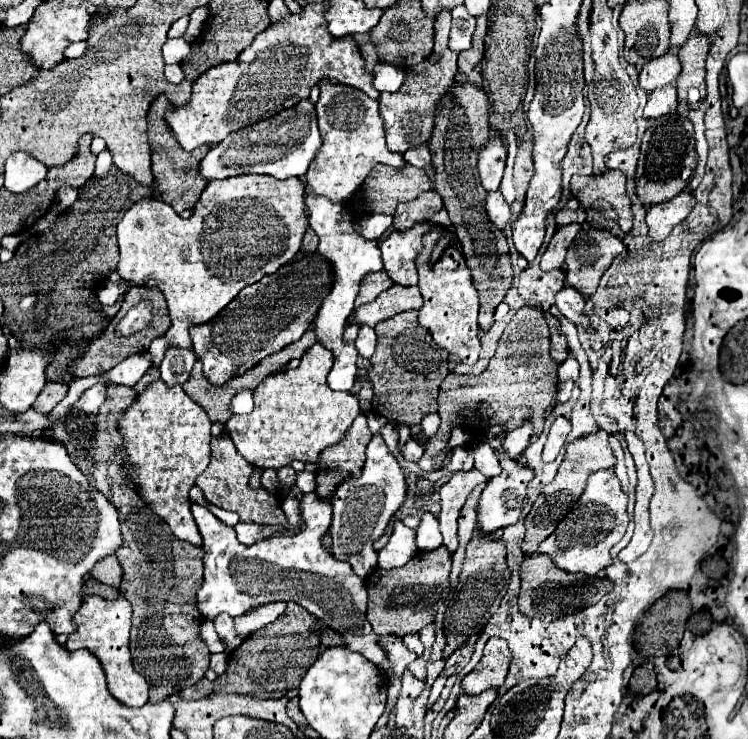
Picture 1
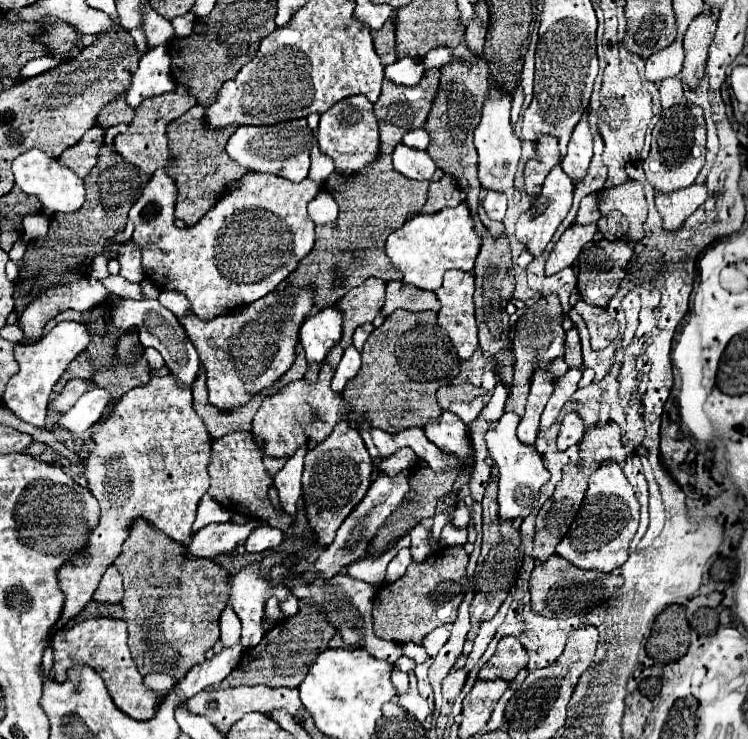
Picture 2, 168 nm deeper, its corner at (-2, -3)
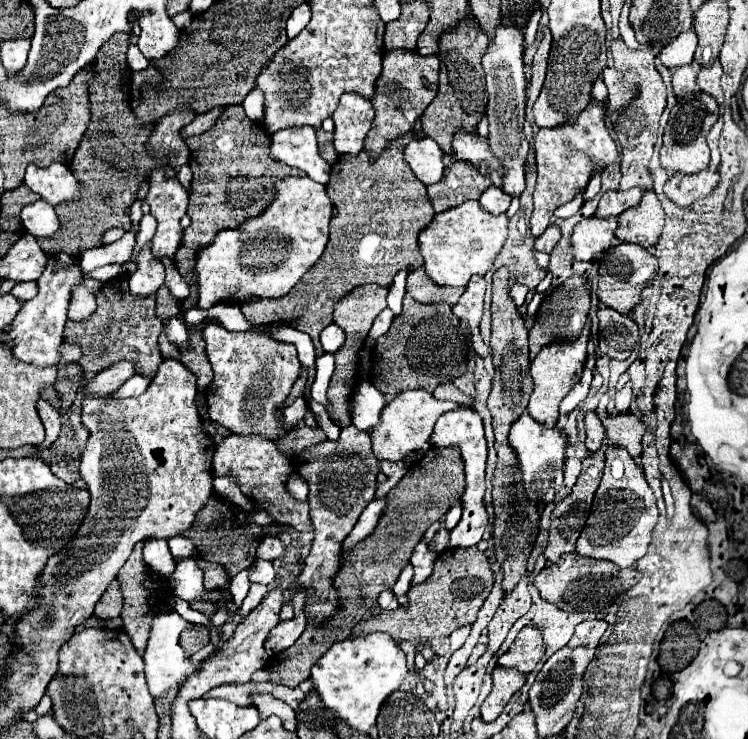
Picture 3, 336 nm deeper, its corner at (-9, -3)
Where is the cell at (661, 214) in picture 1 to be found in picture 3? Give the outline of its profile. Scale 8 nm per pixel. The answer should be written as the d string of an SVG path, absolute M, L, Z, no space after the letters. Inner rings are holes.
M704 168L696 174L676 172L668 178L664 192L672 202L680 204L682 208L688 208L694 200L708 196L716 188L716 184L718 184L718 172L716 170Z

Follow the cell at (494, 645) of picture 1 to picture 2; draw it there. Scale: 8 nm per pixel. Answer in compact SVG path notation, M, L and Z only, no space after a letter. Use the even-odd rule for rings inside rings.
M503 636L497 644L495 654L489 658L489 662L479 670L477 680L505 680L511 682L515 674L527 666L527 652L521 646L521 642L513 636Z

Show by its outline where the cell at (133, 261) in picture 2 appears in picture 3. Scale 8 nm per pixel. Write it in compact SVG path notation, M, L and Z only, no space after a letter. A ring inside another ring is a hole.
M146 214L142 220L140 220L140 232L136 236L136 248L134 248L134 256L132 260L136 260L136 254L152 240L156 232L156 218L152 218L152 214Z

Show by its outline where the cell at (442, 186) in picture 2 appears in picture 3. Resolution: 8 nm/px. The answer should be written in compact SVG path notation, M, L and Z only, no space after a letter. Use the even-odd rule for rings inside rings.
M452 162L446 166L442 180L428 186L428 198L434 206L434 212L444 212L448 208L460 206L464 200L478 198L490 184L492 182L480 174L476 164Z

